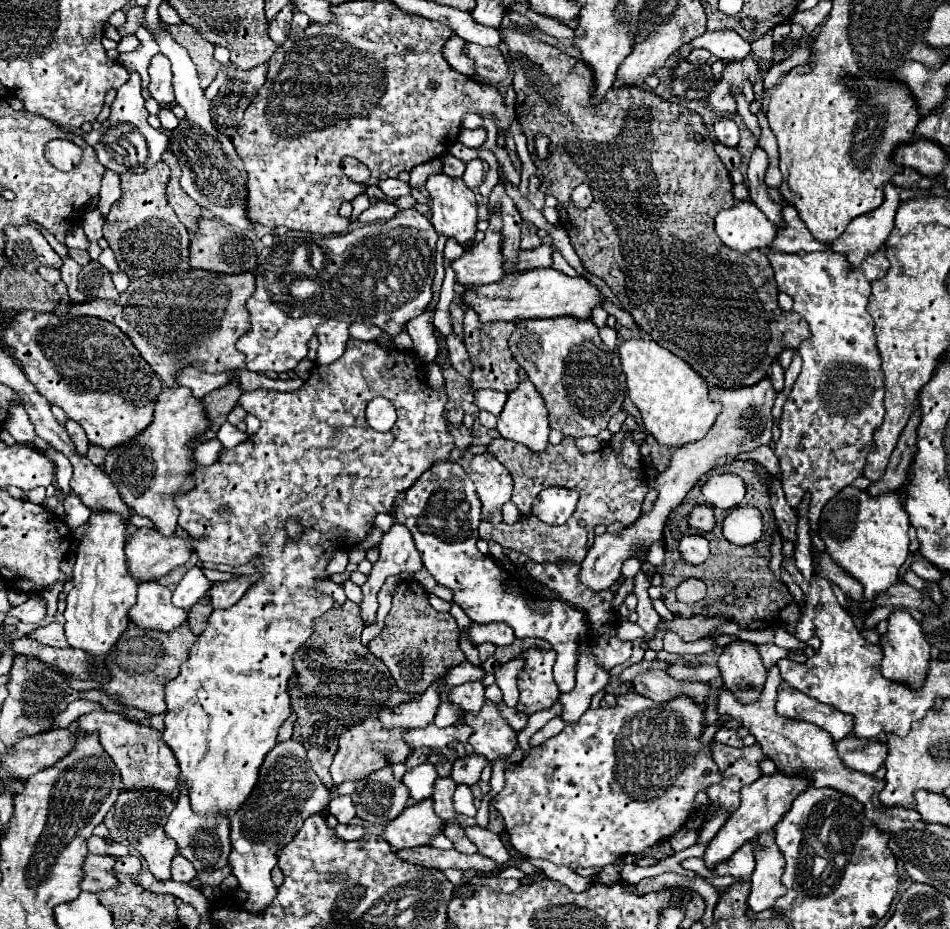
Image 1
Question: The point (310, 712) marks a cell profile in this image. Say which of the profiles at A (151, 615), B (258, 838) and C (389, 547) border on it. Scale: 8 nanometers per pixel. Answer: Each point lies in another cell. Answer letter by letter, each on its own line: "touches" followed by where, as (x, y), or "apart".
A: apart
B: touches (310, 762)
C: touches (360, 615)

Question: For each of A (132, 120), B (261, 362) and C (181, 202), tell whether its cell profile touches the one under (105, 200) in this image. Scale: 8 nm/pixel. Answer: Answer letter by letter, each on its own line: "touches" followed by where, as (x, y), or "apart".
A: touches (113, 171)
B: apart
C: apart

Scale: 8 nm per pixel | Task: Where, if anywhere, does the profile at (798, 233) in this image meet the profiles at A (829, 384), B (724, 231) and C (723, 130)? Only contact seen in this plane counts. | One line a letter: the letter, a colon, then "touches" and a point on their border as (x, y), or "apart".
A: touches (783, 251)
B: touches (775, 237)
C: apart

